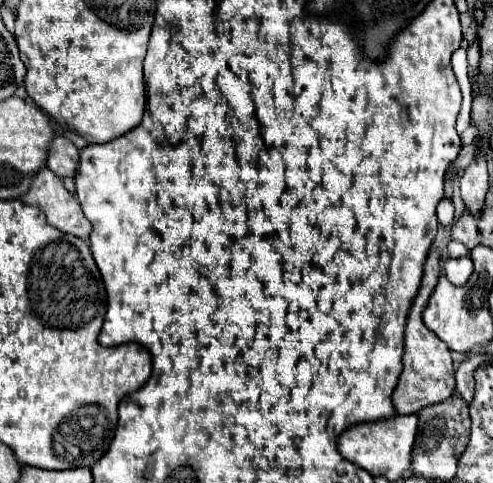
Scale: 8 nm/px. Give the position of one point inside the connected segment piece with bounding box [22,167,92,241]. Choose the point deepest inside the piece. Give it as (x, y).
(62, 210)

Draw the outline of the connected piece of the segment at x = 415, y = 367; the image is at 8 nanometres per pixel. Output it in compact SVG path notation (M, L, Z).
M432 247L428 261L424 265L424 281L422 287L418 291L418 297L414 299L414 305L410 309L408 315L408 323L406 323L406 343L404 343L404 371L398 379L398 385L392 393L392 405L396 409L398 415L412 415L418 413L422 407L440 403L442 399L448 399L454 391L454 367L452 367L452 355L450 349L446 347L444 341L440 341L438 337L434 337L434 333L424 325L422 321L422 309L430 297L430 293L434 291L434 285L438 281L438 273L440 273L440 265L438 265L438 251Z

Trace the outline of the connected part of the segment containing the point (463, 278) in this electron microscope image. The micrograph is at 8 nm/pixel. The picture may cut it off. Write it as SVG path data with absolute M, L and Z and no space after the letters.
M458 257L458 259L446 259L444 273L452 285L464 285L472 273L472 261L470 257Z

